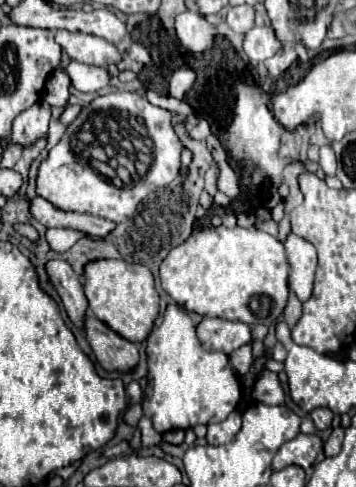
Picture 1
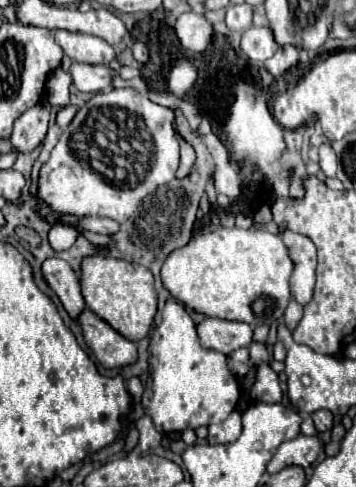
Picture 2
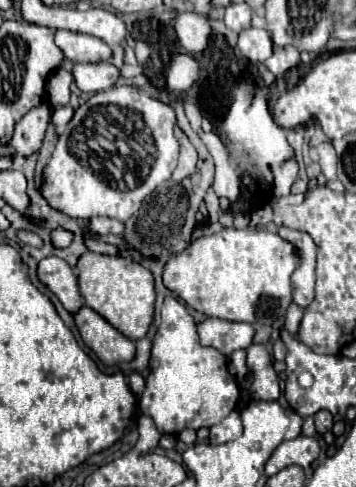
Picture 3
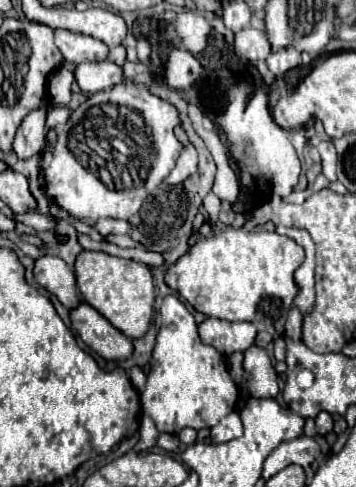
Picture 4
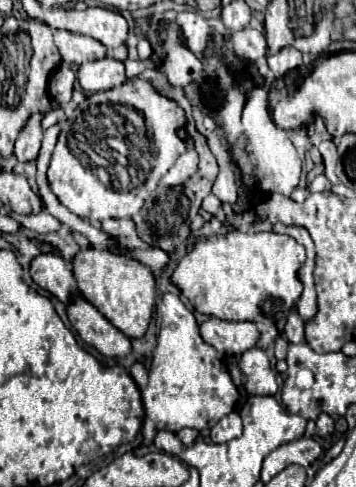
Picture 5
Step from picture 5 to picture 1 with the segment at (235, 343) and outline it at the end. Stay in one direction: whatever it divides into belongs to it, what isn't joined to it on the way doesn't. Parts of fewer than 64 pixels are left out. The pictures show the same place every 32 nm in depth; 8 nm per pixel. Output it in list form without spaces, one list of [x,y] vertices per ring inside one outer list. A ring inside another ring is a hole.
[[[204,318],[198,326],[198,338],[200,344],[206,350],[220,350],[224,354],[230,354],[238,350],[244,344],[252,342],[250,326],[244,322],[230,322],[222,318]]]

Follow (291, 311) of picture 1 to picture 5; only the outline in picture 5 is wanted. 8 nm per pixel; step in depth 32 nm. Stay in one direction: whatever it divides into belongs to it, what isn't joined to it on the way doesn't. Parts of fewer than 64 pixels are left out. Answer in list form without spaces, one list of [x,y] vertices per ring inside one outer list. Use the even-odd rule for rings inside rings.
[[[292,312],[286,320],[286,326],[284,326],[284,336],[288,342],[294,342],[294,344],[300,344],[306,340],[304,336],[304,322],[300,320],[300,316],[296,312]]]

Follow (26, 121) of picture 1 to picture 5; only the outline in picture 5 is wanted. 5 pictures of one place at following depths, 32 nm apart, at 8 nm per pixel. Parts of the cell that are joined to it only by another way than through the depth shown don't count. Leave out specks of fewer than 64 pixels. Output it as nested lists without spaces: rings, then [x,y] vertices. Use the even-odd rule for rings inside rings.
[[[34,114],[26,128],[20,132],[16,146],[14,146],[14,156],[18,162],[28,162],[34,160],[40,152],[40,140],[42,140],[42,128],[40,128],[40,114]]]

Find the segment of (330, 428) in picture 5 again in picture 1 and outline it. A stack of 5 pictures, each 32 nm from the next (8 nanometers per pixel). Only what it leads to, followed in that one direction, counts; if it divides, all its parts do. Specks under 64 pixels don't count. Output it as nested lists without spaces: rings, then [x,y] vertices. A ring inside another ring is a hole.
[[[316,408],[310,412],[310,416],[312,416],[318,430],[326,430],[332,426],[332,412],[328,408]]]

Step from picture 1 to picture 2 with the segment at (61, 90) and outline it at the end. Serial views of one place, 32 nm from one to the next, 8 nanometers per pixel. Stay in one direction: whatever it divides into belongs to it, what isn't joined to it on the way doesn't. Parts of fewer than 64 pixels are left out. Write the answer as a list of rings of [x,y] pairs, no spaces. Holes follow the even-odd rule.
[[[64,68],[54,70],[46,84],[46,100],[56,108],[66,106],[70,100],[70,84],[72,84],[72,76],[68,76]]]

